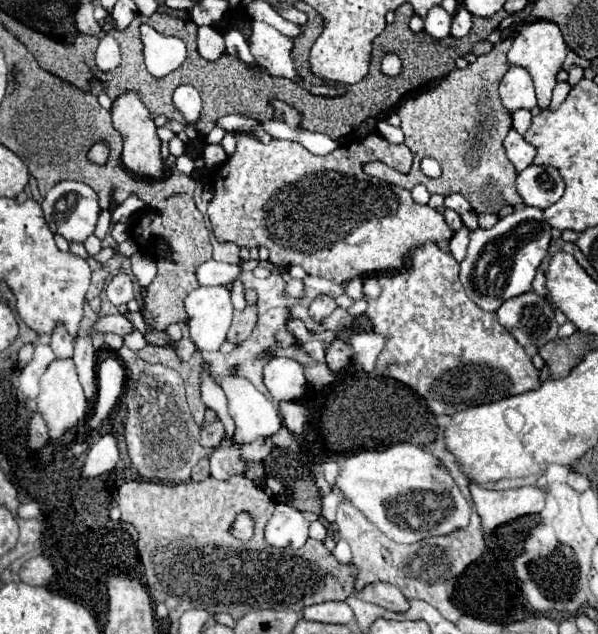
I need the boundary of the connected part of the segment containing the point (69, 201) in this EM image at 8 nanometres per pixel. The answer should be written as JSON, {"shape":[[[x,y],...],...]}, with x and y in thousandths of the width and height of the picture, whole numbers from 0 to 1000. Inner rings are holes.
{"shape":[[[119,284],[92,290],[79,303],[69,328],[72,328],[75,350],[85,360],[85,366],[102,369],[115,385],[119,382],[142,382],[142,375],[156,369],[159,353],[162,353],[162,341],[169,334],[166,322],[162,322],[162,306],[145,290],[119,287]]]}

